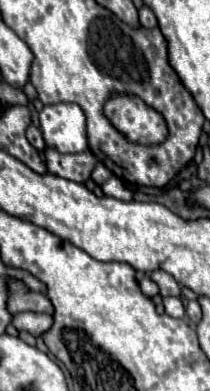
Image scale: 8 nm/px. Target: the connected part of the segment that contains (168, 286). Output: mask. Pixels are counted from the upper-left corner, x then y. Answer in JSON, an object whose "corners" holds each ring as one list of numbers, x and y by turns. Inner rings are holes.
{"corners":[[154,270,150,274,150,278,160,286,160,294,162,296,180,296,180,286,178,282,164,270]]}

